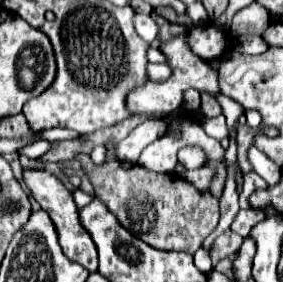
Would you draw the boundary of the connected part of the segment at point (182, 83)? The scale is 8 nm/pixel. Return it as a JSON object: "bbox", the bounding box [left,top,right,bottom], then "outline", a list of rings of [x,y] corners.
{"bbox":[127,33,219,115],"outline":[[[181,33],[181,35],[175,35],[173,39],[169,41],[163,41],[159,45],[159,49],[167,55],[167,63],[171,65],[173,69],[173,75],[163,81],[163,83],[153,83],[153,81],[147,81],[145,85],[133,89],[127,97],[129,101],[129,111],[131,113],[145,113],[145,115],[167,115],[171,111],[175,111],[181,103],[183,103],[183,95],[187,89],[197,89],[197,91],[207,91],[211,95],[217,95],[219,91],[219,85],[217,85],[217,73],[209,67],[209,63],[205,63],[203,59],[199,59],[189,43],[187,43],[187,33]]]}

